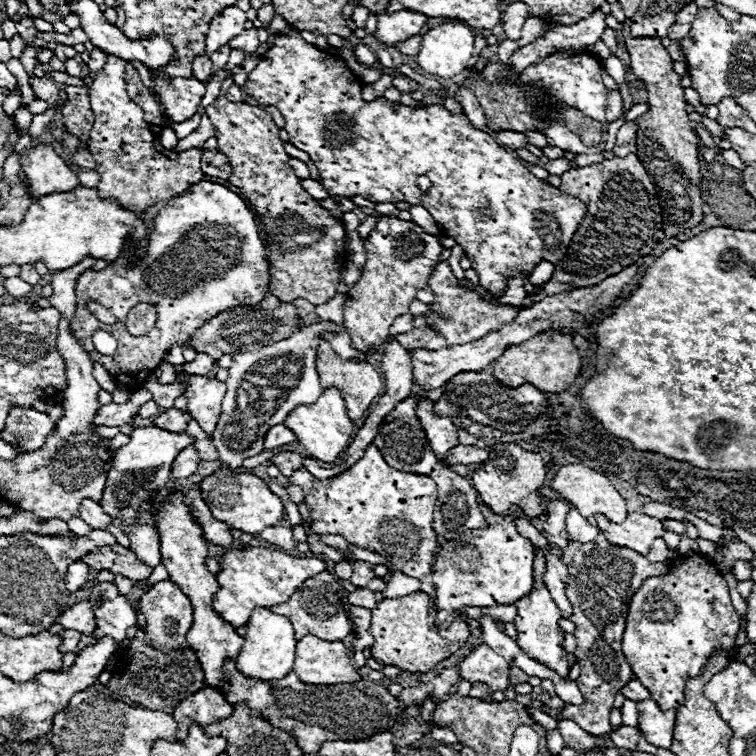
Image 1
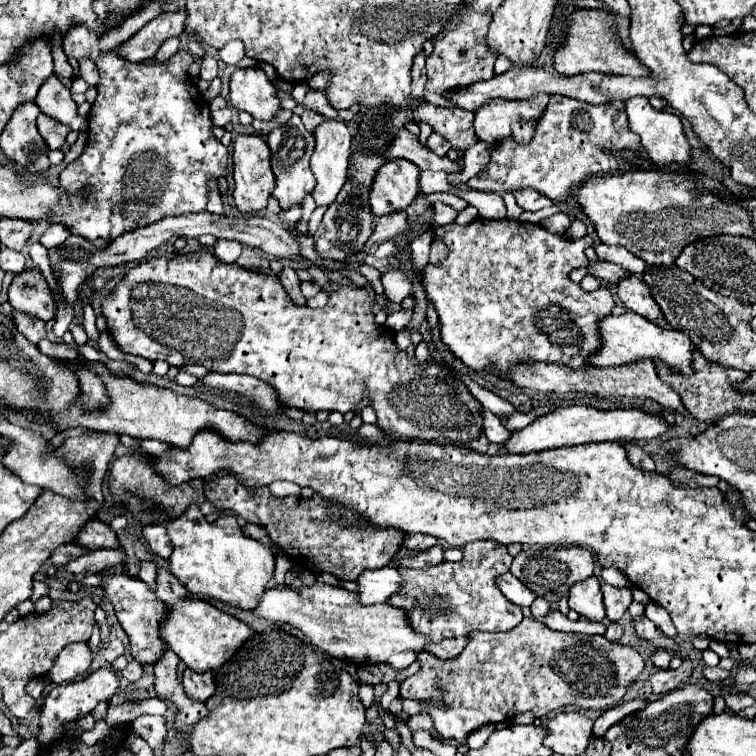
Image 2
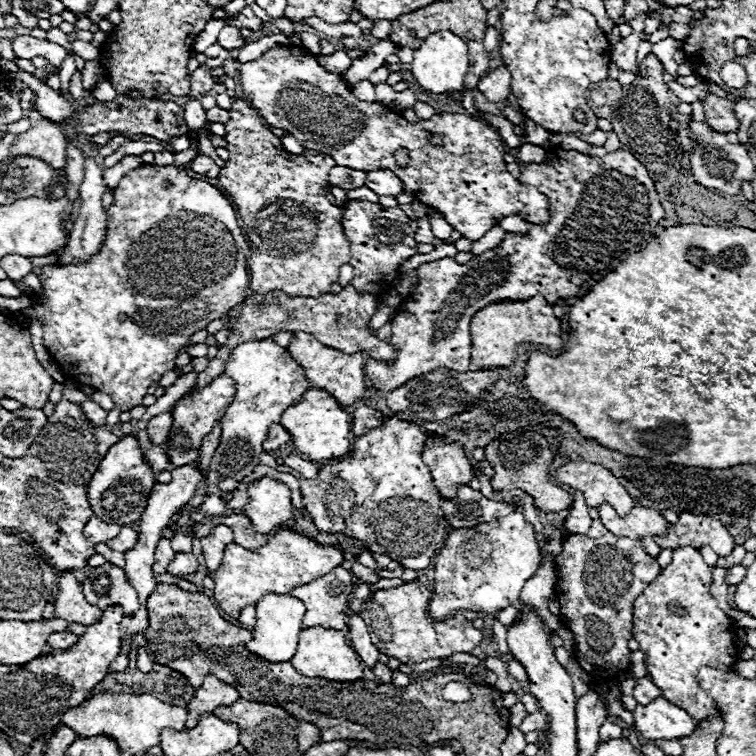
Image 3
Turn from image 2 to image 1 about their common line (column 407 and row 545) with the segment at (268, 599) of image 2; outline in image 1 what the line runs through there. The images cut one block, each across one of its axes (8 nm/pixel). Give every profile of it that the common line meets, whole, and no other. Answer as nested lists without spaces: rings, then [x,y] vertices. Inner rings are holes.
[[[640,512],[628,514],[622,524],[610,522],[604,514],[596,514],[596,526],[608,542],[614,542],[614,546],[628,546],[630,550],[636,550],[644,556],[650,552],[652,542],[662,538],[666,532],[658,518],[650,518]]]

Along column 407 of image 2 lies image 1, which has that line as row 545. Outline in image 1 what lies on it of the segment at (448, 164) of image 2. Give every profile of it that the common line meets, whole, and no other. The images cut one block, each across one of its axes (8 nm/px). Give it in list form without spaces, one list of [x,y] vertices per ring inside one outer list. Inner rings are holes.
[[[130,524],[126,528],[126,534],[130,538],[130,548],[134,550],[134,554],[146,562],[148,566],[158,566],[162,562],[162,554],[160,554],[160,536],[156,534],[156,530],[148,524]]]

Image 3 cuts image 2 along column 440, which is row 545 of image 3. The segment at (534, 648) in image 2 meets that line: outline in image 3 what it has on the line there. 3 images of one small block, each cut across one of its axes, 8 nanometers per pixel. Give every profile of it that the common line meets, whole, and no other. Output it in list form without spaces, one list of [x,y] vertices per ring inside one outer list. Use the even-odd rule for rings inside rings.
[[[680,514],[676,524],[668,524],[668,534],[654,538],[660,548],[700,548],[710,546],[718,556],[728,556],[732,552],[734,538],[724,528],[722,522],[708,518],[708,516],[694,516],[694,514]]]

